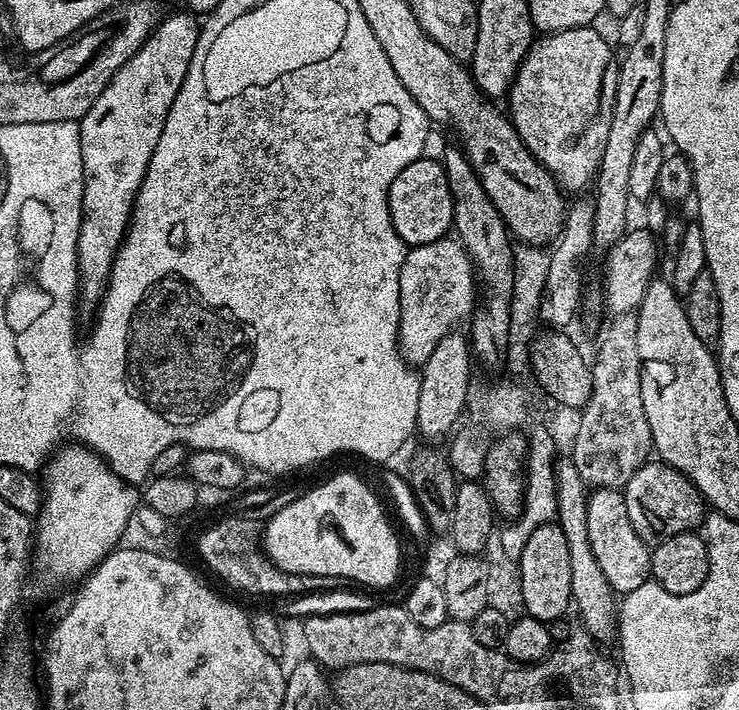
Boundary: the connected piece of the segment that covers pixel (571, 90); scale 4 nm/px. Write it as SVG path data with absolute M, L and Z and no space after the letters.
M592 26L571 28L541 35L525 54L506 97L512 124L530 154L534 154L536 161L556 177L561 189L576 192L572 194L583 193L587 189L584 187L595 181L600 170L602 150L606 150L606 134L610 134L612 99L616 93L617 61L612 61L612 48L607 38L594 29Z

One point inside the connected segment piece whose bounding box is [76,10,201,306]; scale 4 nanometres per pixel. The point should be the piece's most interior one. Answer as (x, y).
(119, 134)

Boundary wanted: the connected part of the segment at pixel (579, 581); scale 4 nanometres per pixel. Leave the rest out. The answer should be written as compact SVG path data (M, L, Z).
M560 458L553 470L556 483L556 518L562 534L566 534L566 546L570 546L570 586L572 587L572 604L574 612L580 615L583 631L593 640L615 641L618 636L618 596L613 592L610 582L606 582L606 574L602 574L602 566L598 566L598 558L594 558L594 550L590 550L590 534L586 530L586 510L588 497L583 478L578 474L578 466L570 458Z

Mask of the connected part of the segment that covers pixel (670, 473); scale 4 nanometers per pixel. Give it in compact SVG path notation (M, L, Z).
M649 462L643 464L630 482L626 482L622 489L626 511L630 514L630 526L642 538L645 544L655 546L674 534L682 534L699 529L703 525L706 515L706 505L702 494L678 470L674 470L663 462Z

